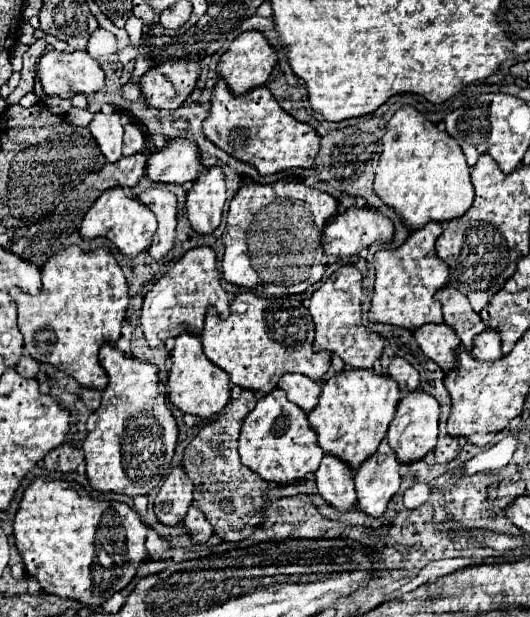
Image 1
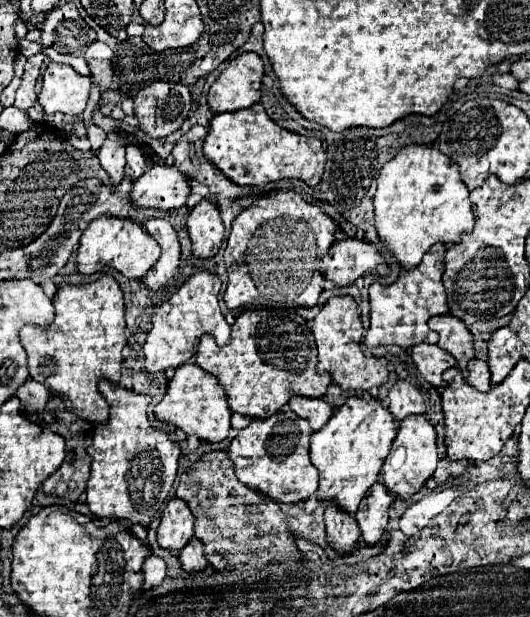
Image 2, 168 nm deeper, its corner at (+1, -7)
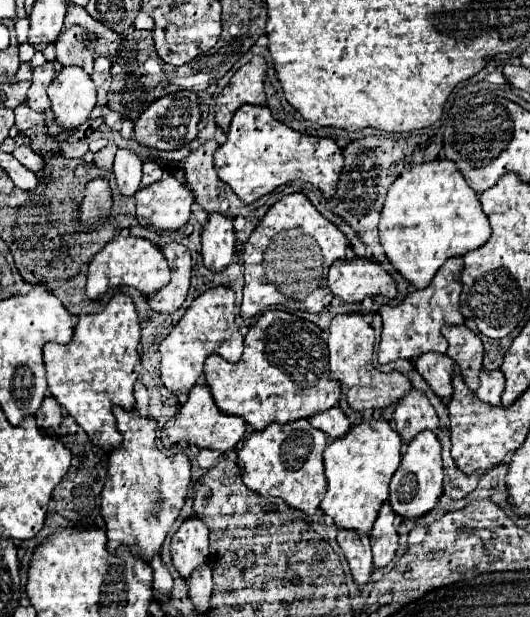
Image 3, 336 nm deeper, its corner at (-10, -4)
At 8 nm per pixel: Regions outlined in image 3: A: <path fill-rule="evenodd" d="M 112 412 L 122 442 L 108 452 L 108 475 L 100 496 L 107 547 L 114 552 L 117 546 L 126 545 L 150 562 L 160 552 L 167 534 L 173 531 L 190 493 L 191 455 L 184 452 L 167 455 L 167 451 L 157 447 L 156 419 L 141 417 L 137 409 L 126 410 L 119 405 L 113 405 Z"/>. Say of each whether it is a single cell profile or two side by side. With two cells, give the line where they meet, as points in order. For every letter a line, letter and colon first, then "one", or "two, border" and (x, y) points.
A: one

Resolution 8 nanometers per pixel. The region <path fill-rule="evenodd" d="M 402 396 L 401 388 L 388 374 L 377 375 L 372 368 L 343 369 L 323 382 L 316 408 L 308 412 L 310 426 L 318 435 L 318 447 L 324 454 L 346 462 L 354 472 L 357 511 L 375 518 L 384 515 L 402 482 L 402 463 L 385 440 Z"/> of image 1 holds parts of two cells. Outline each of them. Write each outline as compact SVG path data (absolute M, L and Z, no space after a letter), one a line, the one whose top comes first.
M343 369L323 382L316 408L308 412L311 428L318 435L318 447L324 454L334 455L355 472L379 444L385 440L389 424L402 399L403 392L388 374L377 375L369 369Z
M382 440L377 451L361 462L354 472L357 511L375 518L384 515L400 489L401 465L397 452Z

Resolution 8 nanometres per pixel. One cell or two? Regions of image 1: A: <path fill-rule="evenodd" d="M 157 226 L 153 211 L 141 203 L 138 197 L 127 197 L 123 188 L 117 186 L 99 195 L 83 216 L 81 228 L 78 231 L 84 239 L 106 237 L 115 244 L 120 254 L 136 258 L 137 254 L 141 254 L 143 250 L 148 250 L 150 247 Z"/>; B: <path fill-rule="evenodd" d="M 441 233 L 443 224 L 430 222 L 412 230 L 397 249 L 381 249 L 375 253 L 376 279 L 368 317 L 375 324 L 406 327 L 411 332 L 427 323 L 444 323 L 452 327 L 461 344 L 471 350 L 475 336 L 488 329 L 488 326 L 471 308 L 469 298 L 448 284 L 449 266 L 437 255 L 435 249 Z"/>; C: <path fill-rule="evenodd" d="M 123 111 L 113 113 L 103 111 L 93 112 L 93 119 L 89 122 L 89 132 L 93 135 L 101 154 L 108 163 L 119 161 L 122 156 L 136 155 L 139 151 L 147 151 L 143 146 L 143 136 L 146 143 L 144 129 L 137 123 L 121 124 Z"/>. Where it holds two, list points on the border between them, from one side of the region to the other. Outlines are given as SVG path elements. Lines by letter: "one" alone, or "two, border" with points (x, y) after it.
A: one
B: two, border (448, 284), (438, 289), (433, 296), (441, 306), (444, 322)
C: two, border (124, 127), (121, 140), (122, 155)

